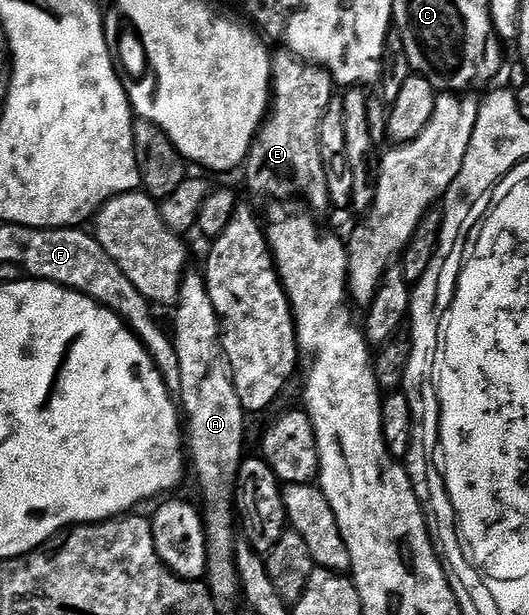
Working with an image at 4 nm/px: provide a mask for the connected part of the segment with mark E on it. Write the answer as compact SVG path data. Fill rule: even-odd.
M284 49L278 51L278 55L276 52L272 56L273 82L269 114L265 116L265 121L251 145L249 156L243 164L245 187L257 199L293 199L298 195L299 198L305 199L310 212L330 210L327 173L323 169L323 157L319 145L319 125L323 125L323 113L327 113L327 105L331 105L331 101L335 98L335 84L329 72L324 71L322 67L305 63Z

